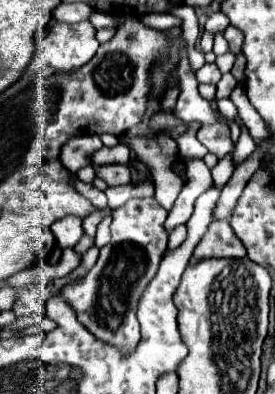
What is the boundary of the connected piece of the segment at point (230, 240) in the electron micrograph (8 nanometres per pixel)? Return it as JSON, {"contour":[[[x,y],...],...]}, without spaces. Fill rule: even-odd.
{"contour":[[[219,220],[213,222],[201,242],[195,246],[195,252],[189,264],[207,260],[207,258],[245,258],[245,246],[233,234],[229,222]]]}

